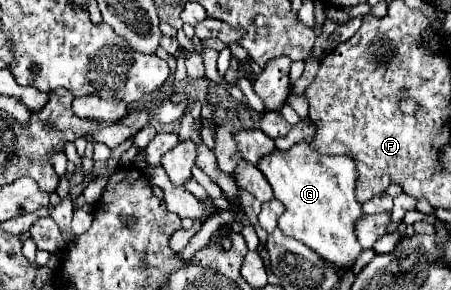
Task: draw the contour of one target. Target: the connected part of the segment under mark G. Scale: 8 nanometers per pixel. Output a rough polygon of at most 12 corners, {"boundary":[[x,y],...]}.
{"boundary":[[308,141],[256,167],[278,227],[332,265],[362,253],[354,159]]}

